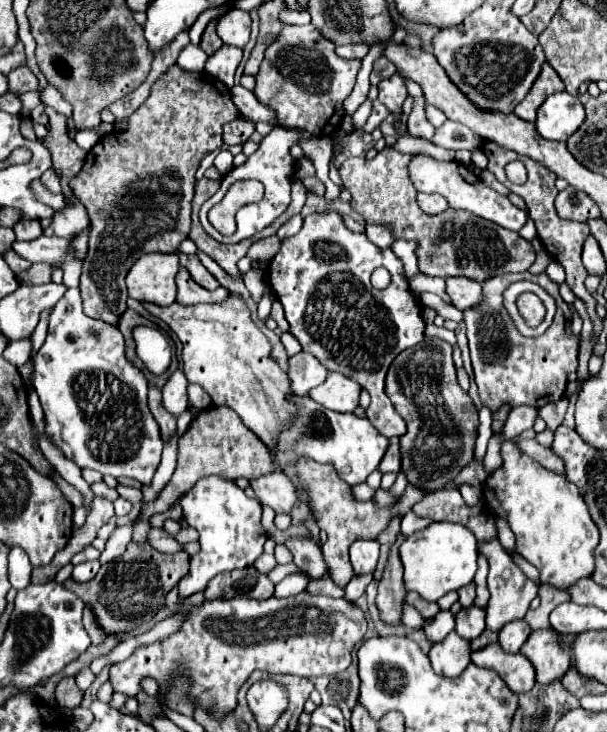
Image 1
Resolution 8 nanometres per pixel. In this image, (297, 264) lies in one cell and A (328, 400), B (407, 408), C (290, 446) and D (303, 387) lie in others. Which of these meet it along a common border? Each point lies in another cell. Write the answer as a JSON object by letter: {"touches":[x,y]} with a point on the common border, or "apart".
{"A":{"touches":[348,377]},"B":{"touches":[385,385]},"C":{"touches":[376,428]},"D":{"touches":[316,359]}}

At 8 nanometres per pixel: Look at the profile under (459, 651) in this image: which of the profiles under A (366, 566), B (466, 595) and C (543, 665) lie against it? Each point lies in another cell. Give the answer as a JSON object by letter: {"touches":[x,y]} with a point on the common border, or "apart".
{"A":"apart","B":"apart","C":"apart"}

